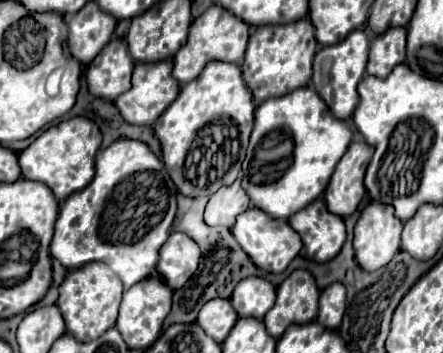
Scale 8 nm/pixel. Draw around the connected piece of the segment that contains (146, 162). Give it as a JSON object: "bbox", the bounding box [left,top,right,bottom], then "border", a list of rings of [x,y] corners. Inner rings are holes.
{"bbox":[51,138,177,290],"border":[[[121,138],[95,156],[93,182],[73,192],[57,218],[51,256],[67,270],[89,262],[105,262],[121,278],[125,290],[151,276],[177,210],[177,188],[163,162],[139,140]]]}

